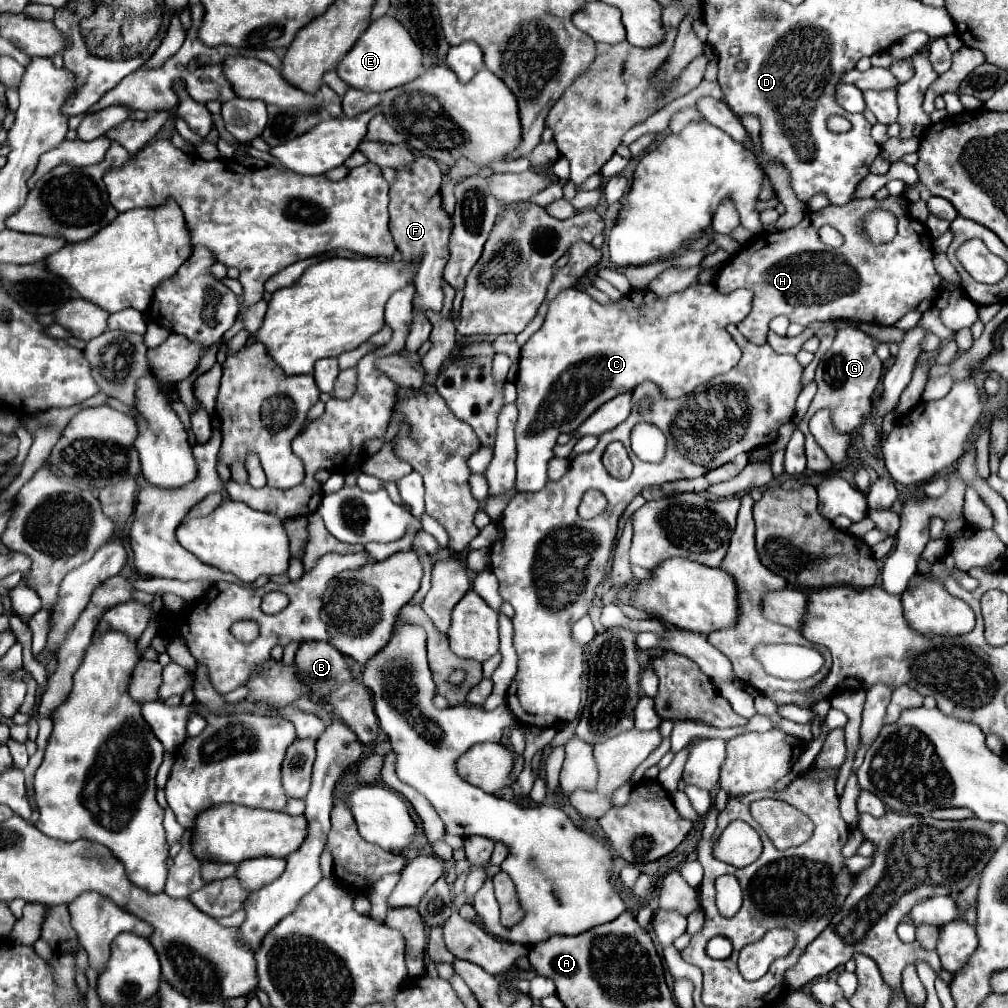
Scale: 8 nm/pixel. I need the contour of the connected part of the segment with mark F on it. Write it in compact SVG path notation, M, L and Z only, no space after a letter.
M417 157L417 161L405 169L397 169L397 181L391 185L391 203L389 203L389 229L395 239L397 251L403 261L415 263L415 299L413 305L421 311L433 309L441 311L443 307L443 267L449 259L449 235L451 235L451 219L441 207L441 169L429 157Z

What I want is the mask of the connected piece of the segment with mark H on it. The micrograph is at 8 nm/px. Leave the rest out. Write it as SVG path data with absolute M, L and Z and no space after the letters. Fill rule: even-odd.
M889 195L883 201L871 199L859 199L849 201L849 205L829 205L817 213L807 213L803 221L797 227L779 231L779 233L763 233L761 237L755 237L753 243L749 243L739 255L729 259L715 281L715 287L721 293L731 293L739 287L747 287L755 293L753 297L753 309L749 317L745 317L737 327L745 337L757 345L763 345L767 341L767 327L769 321L777 315L787 315L791 323L809 325L813 321L863 321L863 323L877 323L877 325L895 325L905 313L919 311L925 313L929 307L935 305L941 293L941 275L933 267L933 249L931 249L931 235L925 229L923 223L911 219L905 209L901 207L901 197ZM869 209L887 209L897 217L897 235L893 241L885 245L873 245L865 239L861 233L861 225L865 219L865 213ZM823 225L833 225L845 239L845 243L839 249L827 247L819 239L819 229Z

